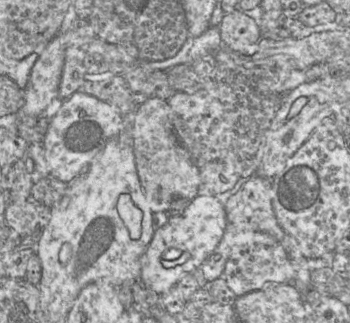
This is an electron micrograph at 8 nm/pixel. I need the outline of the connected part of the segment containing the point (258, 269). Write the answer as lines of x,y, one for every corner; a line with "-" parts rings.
252,231
241,233
237,238
221,278
234,294
240,297
267,285
292,283
294,269
279,241
267,233

